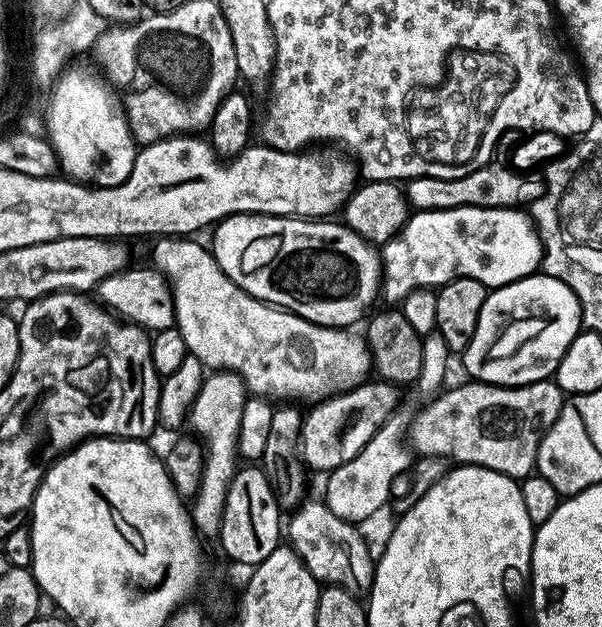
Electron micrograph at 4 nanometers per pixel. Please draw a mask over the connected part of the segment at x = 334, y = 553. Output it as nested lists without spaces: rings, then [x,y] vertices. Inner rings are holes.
[[[319,499],[310,500],[301,503],[289,515],[293,515],[289,520],[287,517],[286,540],[292,551],[299,556],[308,573],[321,585],[345,588],[353,594],[371,592],[374,556],[368,553],[368,544],[356,529],[359,527],[355,523],[338,518],[338,514],[330,514],[328,507]]]

